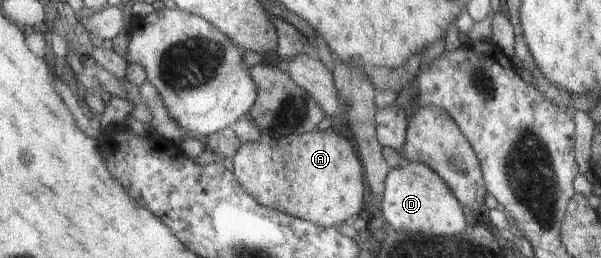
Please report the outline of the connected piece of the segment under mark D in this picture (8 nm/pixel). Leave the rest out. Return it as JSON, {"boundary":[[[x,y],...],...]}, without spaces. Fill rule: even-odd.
{"boundary":[[[405,162],[389,170],[383,194],[382,214],[394,230],[418,232],[426,236],[454,236],[466,230],[462,206],[448,190],[445,180],[422,162]]]}

